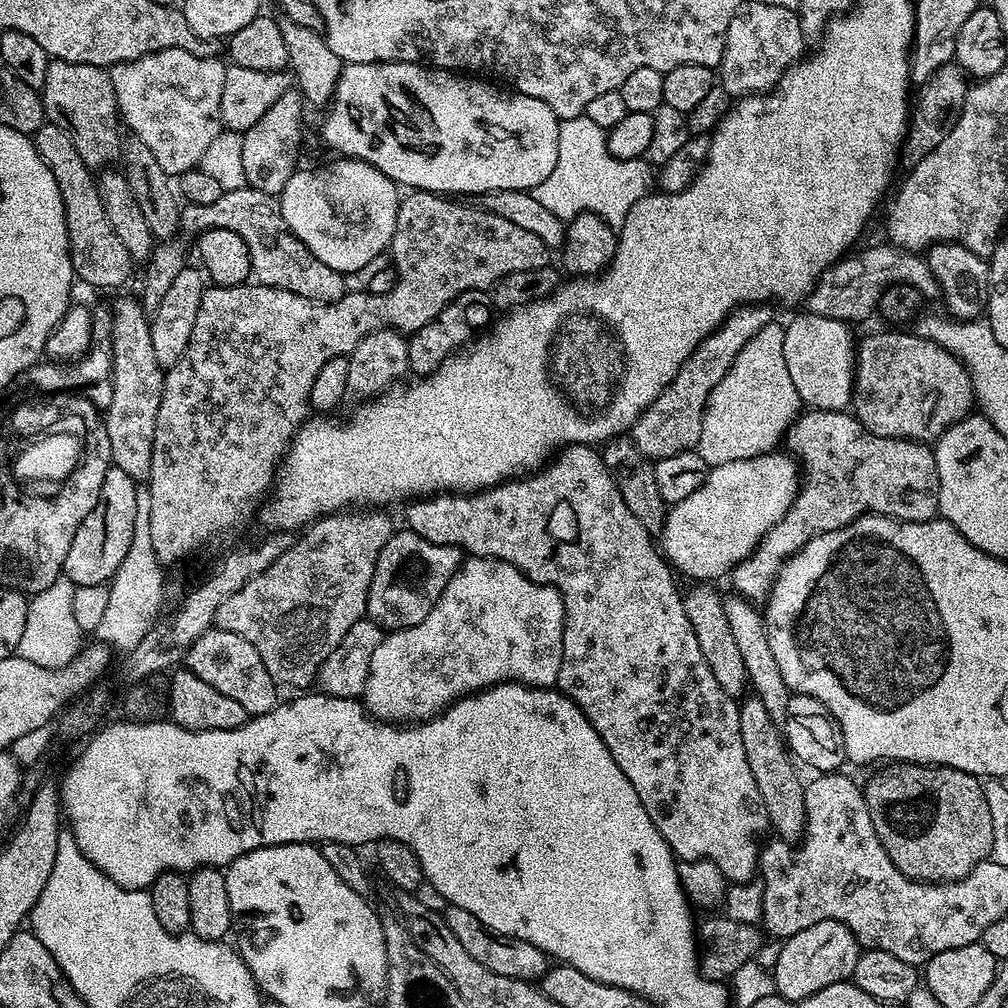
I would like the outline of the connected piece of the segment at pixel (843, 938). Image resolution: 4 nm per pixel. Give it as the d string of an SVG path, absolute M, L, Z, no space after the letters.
M823 920L798 934L787 937L780 948L780 957L774 967L776 992L786 1000L801 1000L818 994L826 986L834 986L851 981L854 966L858 966L861 954L860 943L842 922Z

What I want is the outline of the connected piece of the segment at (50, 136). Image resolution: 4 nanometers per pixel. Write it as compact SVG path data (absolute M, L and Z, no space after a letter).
M45 122L34 134L34 139L38 154L46 166L50 166L54 182L58 182L58 194L62 194L73 273L79 279L81 276L92 288L116 288L126 283L134 262L106 218L93 169L82 162L82 154L74 150L74 142L70 142L70 134L66 134L66 130Z

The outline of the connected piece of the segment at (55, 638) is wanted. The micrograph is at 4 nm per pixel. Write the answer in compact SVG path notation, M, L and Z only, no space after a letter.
M61 575L46 590L35 593L28 601L26 630L22 633L22 642L18 642L16 655L34 666L61 668L71 662L82 650L82 633L78 621L74 619L74 590L76 585Z

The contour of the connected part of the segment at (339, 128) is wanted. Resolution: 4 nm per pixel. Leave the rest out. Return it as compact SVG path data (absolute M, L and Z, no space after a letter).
M344 64L340 69L340 77L336 83L336 92L327 105L328 113L324 116L324 144L341 152L341 157L351 158L356 162L363 162L374 166L376 171L386 174L397 186L403 186L408 190L422 192L434 192L437 194L456 194L452 192L465 192L468 196L479 197L485 192L497 192L498 190L518 190L527 192L538 186L538 182L554 170L554 162L558 162L558 130L560 121L556 119L554 110L546 106L538 98L530 98L526 94L515 90L505 90L492 82L485 82L480 78L473 78L468 74L461 74L455 70L425 67L419 64Z

